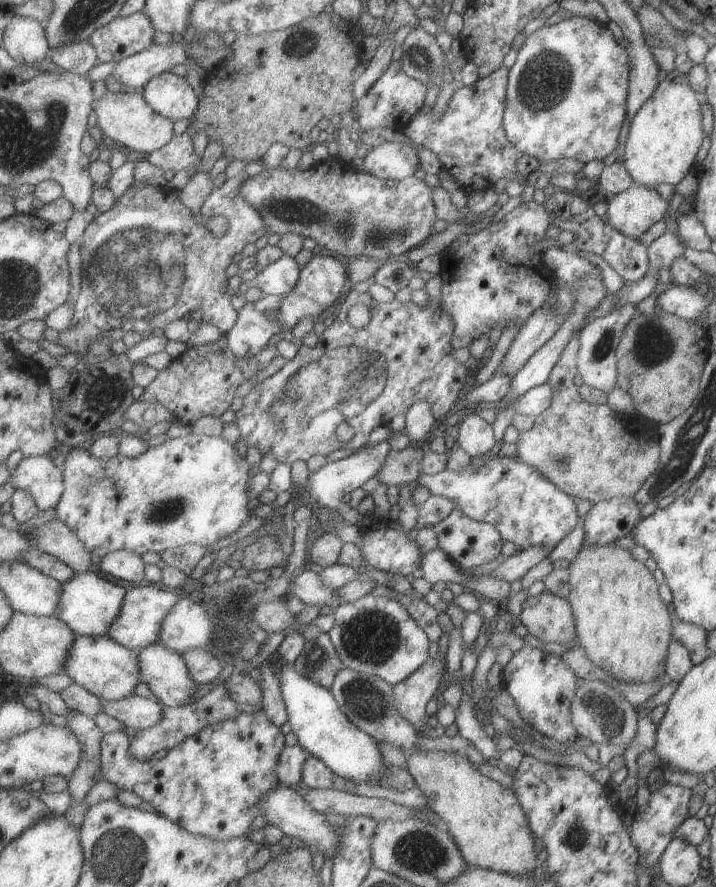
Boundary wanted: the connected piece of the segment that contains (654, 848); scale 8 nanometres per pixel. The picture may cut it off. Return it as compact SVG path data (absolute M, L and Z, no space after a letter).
M665 783L659 790L651 793L644 812L641 812L641 814L635 812L634 821L629 832L630 841L637 852L641 853L641 856L638 854L639 859L650 868L672 839L672 830L688 817L688 800L691 796L691 789Z

